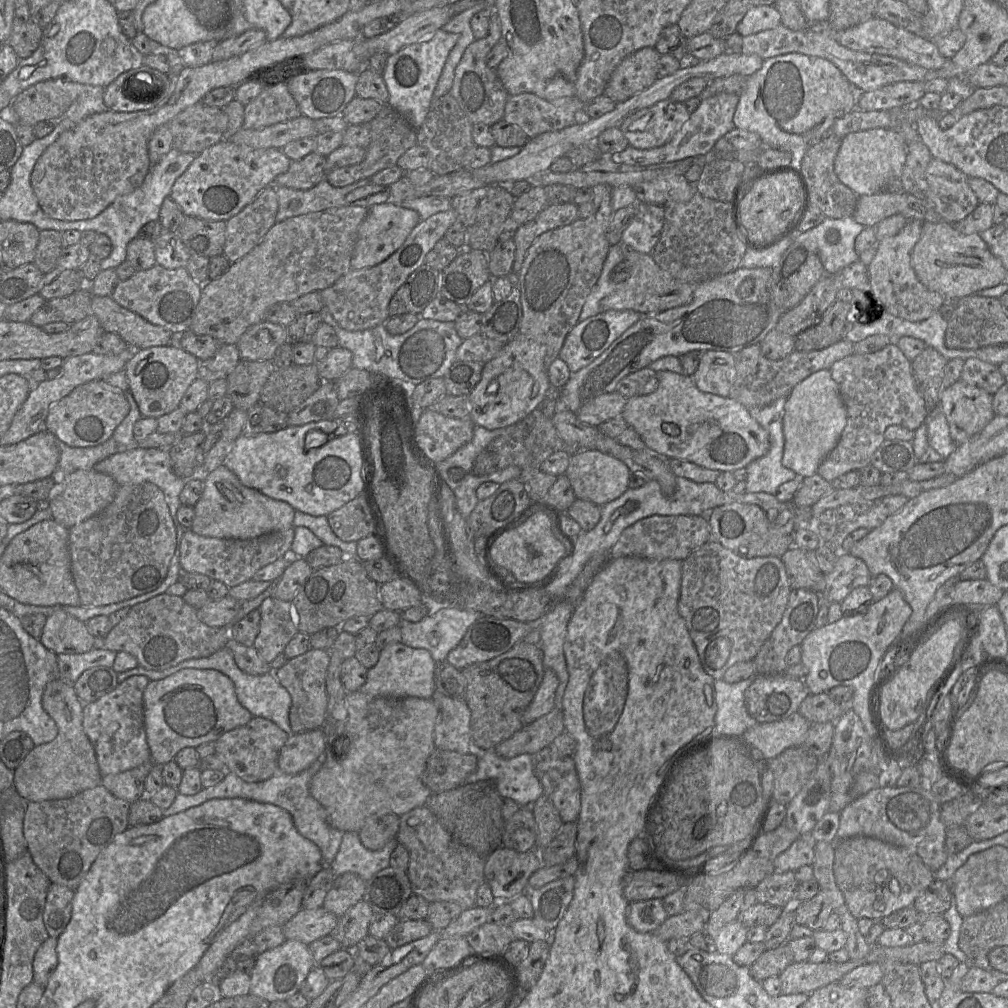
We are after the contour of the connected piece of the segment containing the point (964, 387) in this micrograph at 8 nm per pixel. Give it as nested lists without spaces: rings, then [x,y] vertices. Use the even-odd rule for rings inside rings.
[[[961,379],[942,390],[939,398],[953,441],[960,445],[981,432],[994,418],[993,396]]]

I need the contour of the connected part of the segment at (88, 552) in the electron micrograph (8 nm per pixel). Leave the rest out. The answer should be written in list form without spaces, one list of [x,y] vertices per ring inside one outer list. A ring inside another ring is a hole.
[[[151,482],[120,485],[113,501],[100,513],[69,529],[71,573],[77,587],[80,606],[104,606],[127,600],[158,588],[167,576],[171,559],[177,546],[177,531],[162,490]]]

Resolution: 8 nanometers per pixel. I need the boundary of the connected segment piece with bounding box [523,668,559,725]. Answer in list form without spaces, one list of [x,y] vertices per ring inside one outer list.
[[[545,668],[539,688],[523,715],[523,724],[527,725],[555,708],[555,692],[559,684],[556,673]]]

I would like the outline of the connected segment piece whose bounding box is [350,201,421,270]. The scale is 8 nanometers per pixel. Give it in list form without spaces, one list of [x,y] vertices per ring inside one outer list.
[[[388,201],[371,206],[358,228],[358,238],[350,261],[351,270],[369,268],[383,262],[404,243],[420,220],[418,212],[398,203]]]

